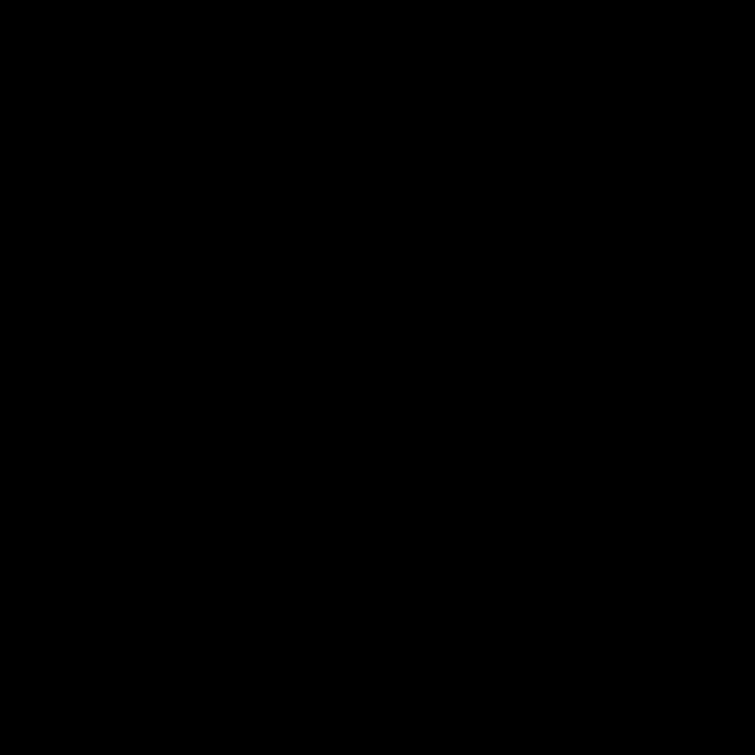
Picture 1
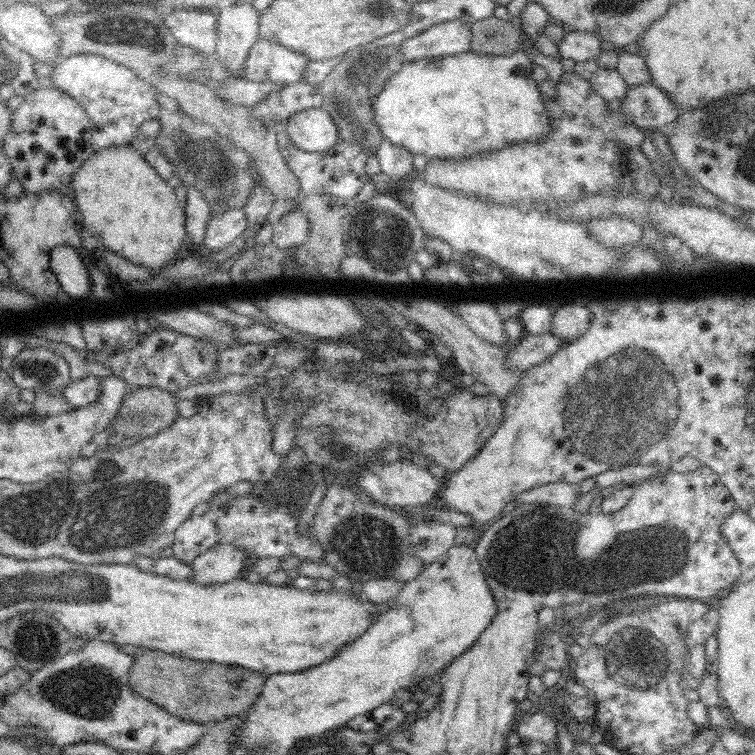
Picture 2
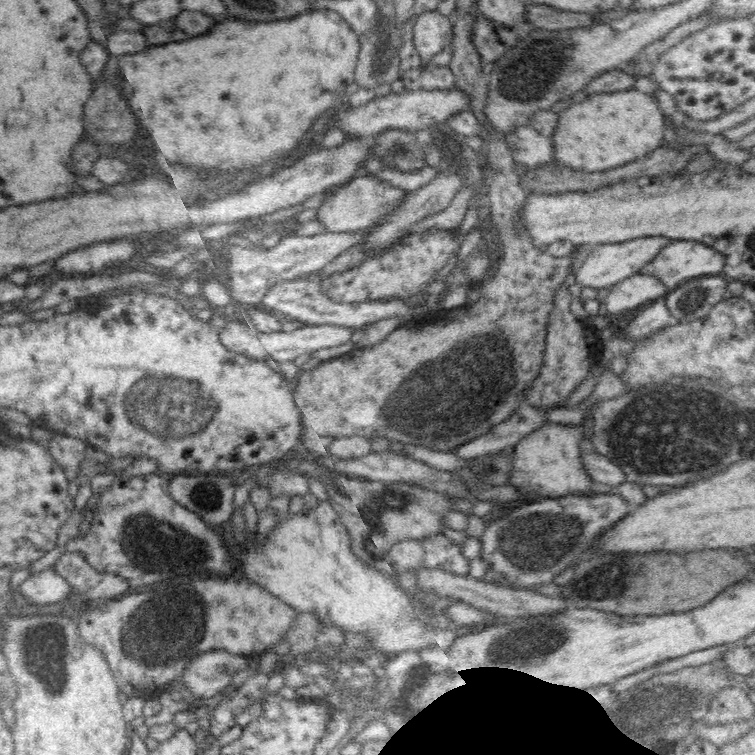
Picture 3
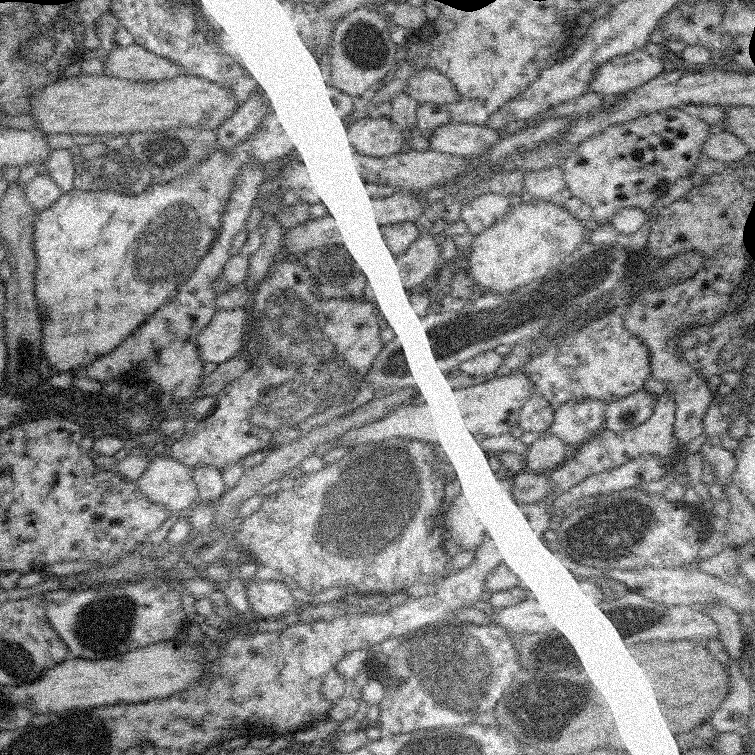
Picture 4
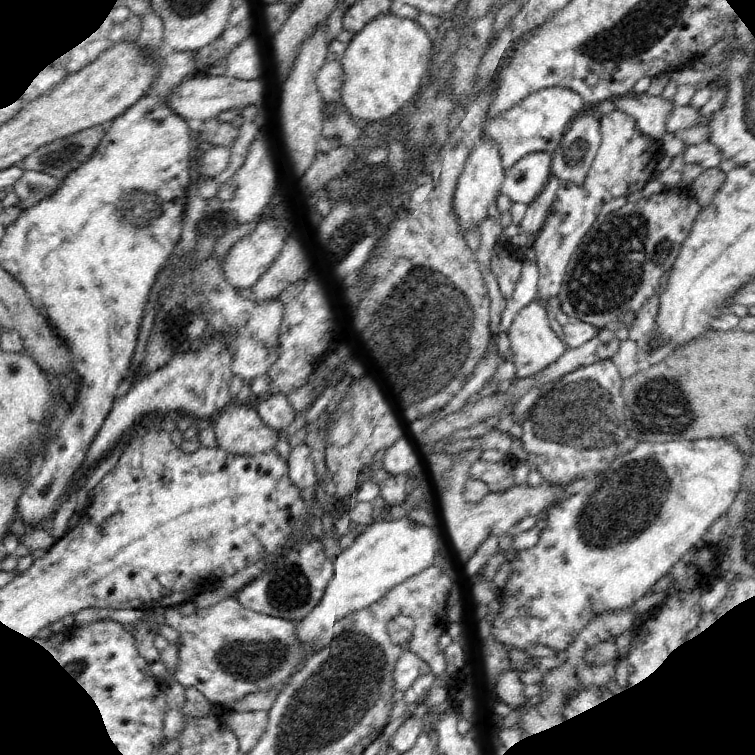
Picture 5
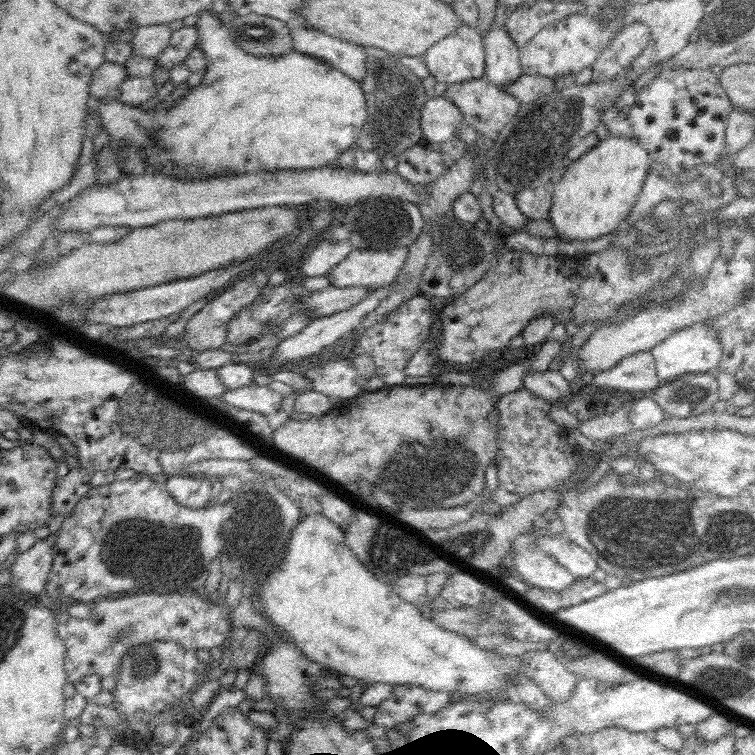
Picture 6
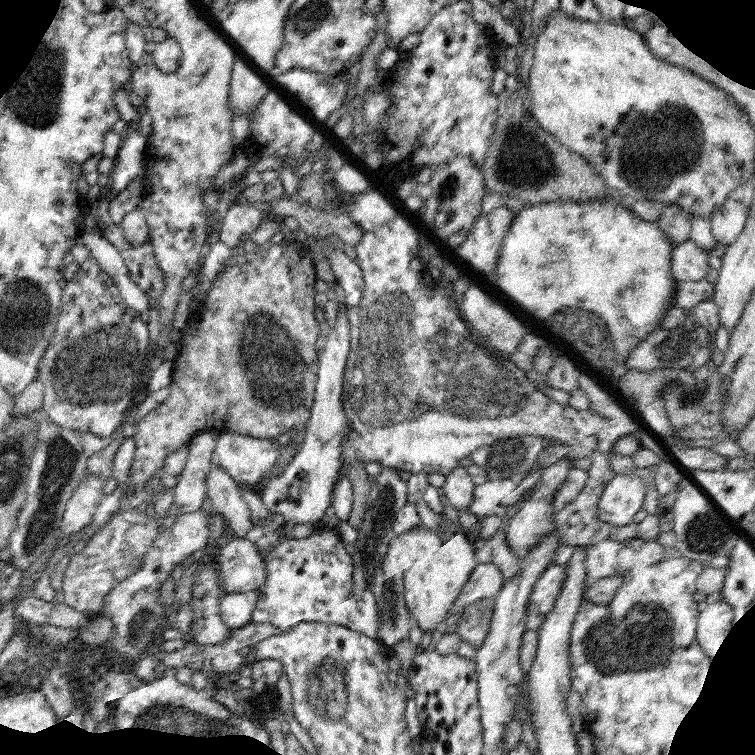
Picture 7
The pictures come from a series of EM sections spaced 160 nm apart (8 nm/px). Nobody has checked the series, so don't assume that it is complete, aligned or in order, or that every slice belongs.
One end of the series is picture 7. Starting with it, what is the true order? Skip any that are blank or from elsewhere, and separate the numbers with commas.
7, 4, 5, 3, 6, 2

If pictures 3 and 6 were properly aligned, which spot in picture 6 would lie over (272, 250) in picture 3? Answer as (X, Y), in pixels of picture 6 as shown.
(260, 314)

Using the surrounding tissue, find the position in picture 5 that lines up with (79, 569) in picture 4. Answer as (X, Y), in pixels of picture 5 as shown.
(236, 555)

